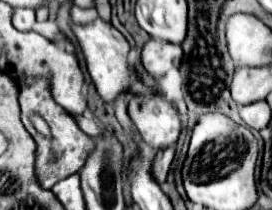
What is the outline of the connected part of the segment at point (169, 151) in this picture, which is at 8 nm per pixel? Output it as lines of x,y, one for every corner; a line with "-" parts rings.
171,146
171,148
163,148
163,150
157,150
157,154
155,154
153,176
155,176
155,180
157,180
159,184
161,184
161,182
165,182
165,178
167,178
169,166
171,166
171,162
173,162
173,152
175,152
175,148

